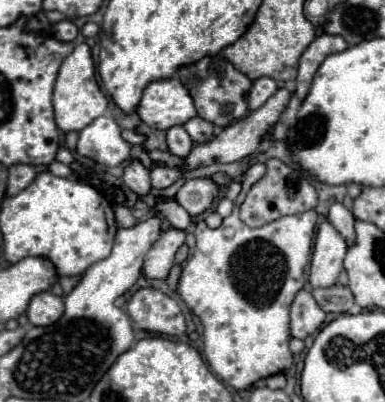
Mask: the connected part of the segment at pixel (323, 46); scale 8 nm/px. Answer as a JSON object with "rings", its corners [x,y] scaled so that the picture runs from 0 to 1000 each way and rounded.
{"rings":[[[839,82],[829,87],[797,122],[792,132],[782,137],[782,152],[777,152],[777,187],[771,187],[771,226],[766,226],[766,241],[771,246],[787,246],[808,216],[808,197],[818,187],[818,177],[829,172],[829,162],[839,157],[839,147],[860,132],[881,132],[881,127],[896,127],[901,122],[901,107],[886,87],[855,87],[855,82]]]}

